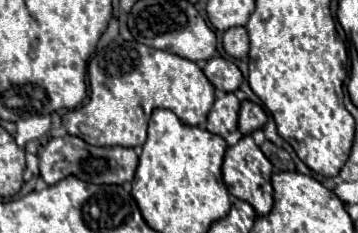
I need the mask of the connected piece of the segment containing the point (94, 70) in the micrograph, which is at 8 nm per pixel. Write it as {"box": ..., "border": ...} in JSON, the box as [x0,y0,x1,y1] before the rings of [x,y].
{"box":[62,39,214,147],"border":[[[114,39],[96,51],[88,63],[90,101],[62,115],[62,125],[70,135],[100,147],[138,147],[146,141],[146,125],[156,107],[174,111],[186,125],[204,125],[214,103],[214,85],[202,69],[184,57],[150,49],[136,41]]]}

